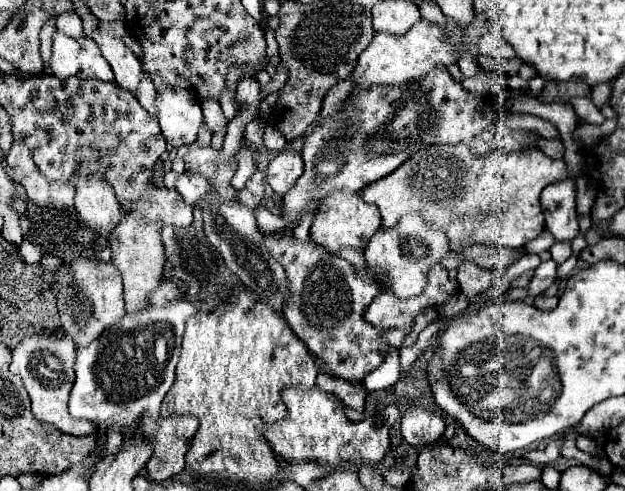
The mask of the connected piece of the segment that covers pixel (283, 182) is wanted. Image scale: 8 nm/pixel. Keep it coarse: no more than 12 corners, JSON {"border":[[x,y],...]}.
{"border":[[281,151],[267,181],[285,195],[303,175],[299,153]]}

